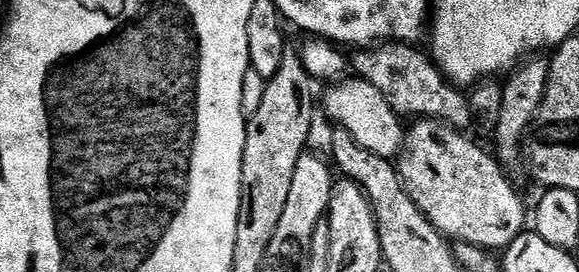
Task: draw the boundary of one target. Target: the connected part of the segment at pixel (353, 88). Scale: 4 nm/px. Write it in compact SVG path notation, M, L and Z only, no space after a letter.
M348 77L343 81L333 82L329 87L332 88L324 95L322 111L336 127L346 128L354 141L362 145L362 149L370 149L370 153L378 153L378 157L383 159L395 160L403 152L405 124L401 116L396 115L390 105L386 105L386 97L382 97L382 93L374 89L374 85L359 77Z

